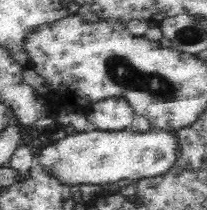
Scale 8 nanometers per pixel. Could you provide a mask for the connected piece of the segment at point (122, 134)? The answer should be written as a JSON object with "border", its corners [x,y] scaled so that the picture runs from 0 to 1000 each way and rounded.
{"border":[[[725,605],[715,619],[609,614],[570,629],[406,624],[329,648],[319,667],[208,695],[174,771],[319,876],[483,876],[493,886],[618,848],[652,867],[812,819],[860,790],[879,662],[831,619]]]}

